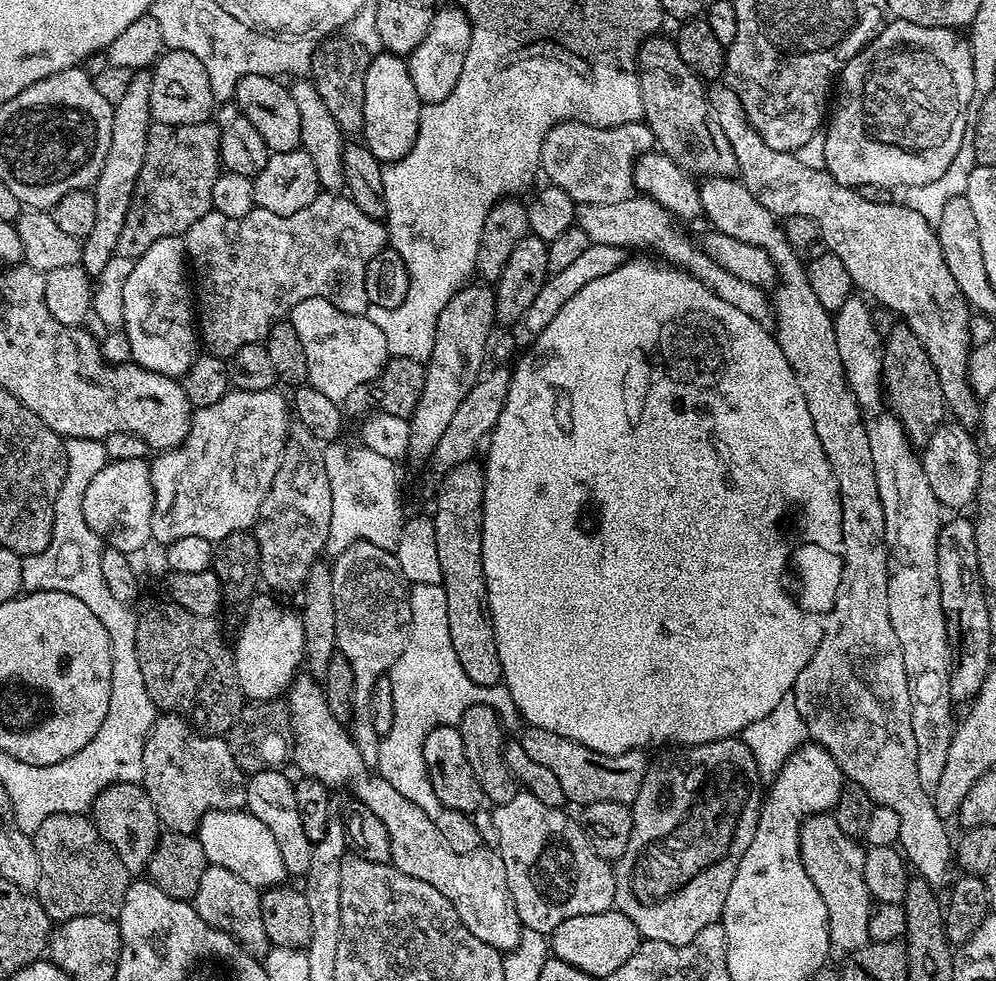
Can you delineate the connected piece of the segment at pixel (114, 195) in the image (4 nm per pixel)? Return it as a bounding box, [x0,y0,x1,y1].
[80,70,153,278]

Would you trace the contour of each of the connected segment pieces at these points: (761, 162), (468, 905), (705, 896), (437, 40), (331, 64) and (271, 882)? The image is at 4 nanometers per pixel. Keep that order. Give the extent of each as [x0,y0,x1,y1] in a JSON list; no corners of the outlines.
[[706,82,980,429],[286,674,522,954],[614,739,762,946],[406,7,472,105],[310,38,370,134],[196,810,289,890]]

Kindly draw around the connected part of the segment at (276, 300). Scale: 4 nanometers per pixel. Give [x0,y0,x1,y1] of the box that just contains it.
[182,190,389,358]

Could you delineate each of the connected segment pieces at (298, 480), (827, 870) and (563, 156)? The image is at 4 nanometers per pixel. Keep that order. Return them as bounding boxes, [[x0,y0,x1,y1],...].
[[254,422,331,593],[800,812,874,954],[540,120,656,205]]

